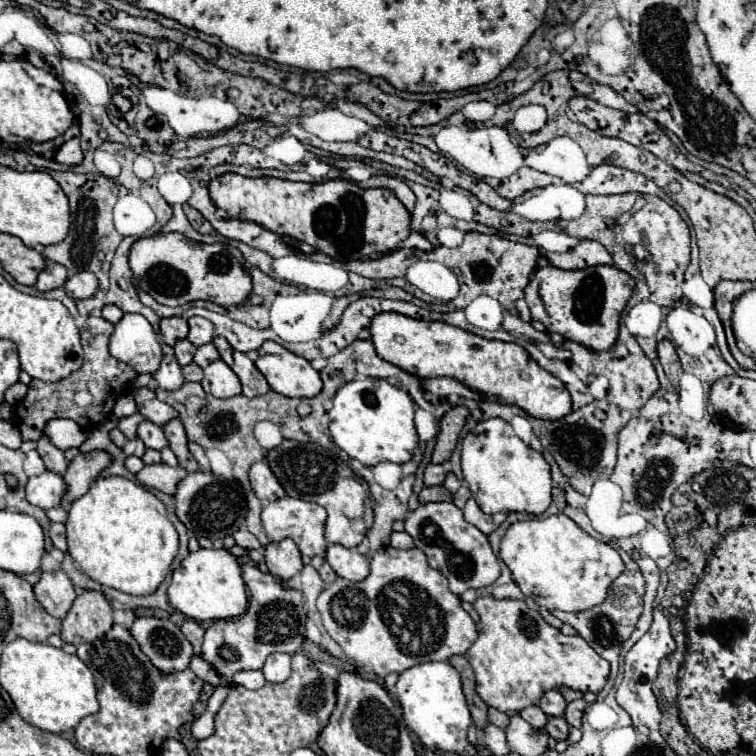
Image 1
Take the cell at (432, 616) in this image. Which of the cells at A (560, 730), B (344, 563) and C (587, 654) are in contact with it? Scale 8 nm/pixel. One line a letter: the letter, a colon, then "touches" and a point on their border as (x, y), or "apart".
A: apart
B: touches (361, 579)
C: touches (474, 640)

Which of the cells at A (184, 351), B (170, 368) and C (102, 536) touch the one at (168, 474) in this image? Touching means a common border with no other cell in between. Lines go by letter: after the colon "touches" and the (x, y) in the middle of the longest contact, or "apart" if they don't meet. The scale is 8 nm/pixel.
A: apart
B: apart
C: touches (143, 485)

